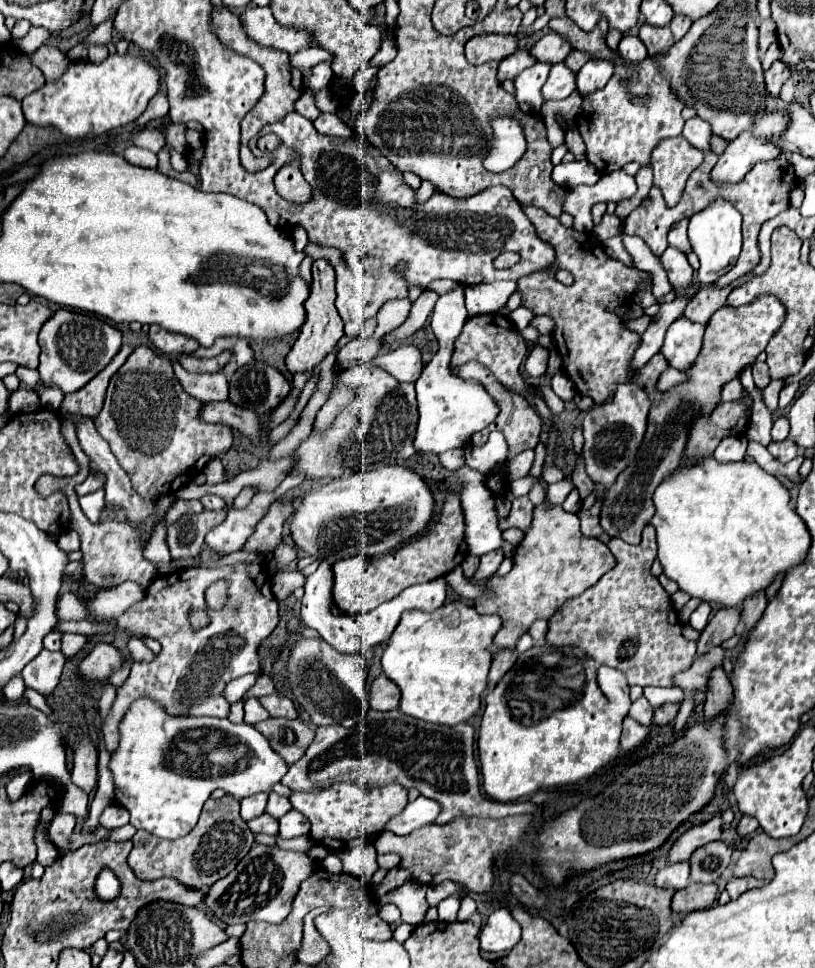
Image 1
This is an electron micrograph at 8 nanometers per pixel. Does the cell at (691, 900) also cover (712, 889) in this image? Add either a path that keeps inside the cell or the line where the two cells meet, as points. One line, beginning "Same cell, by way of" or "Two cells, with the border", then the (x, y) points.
Same cell, by way of (701, 895)

